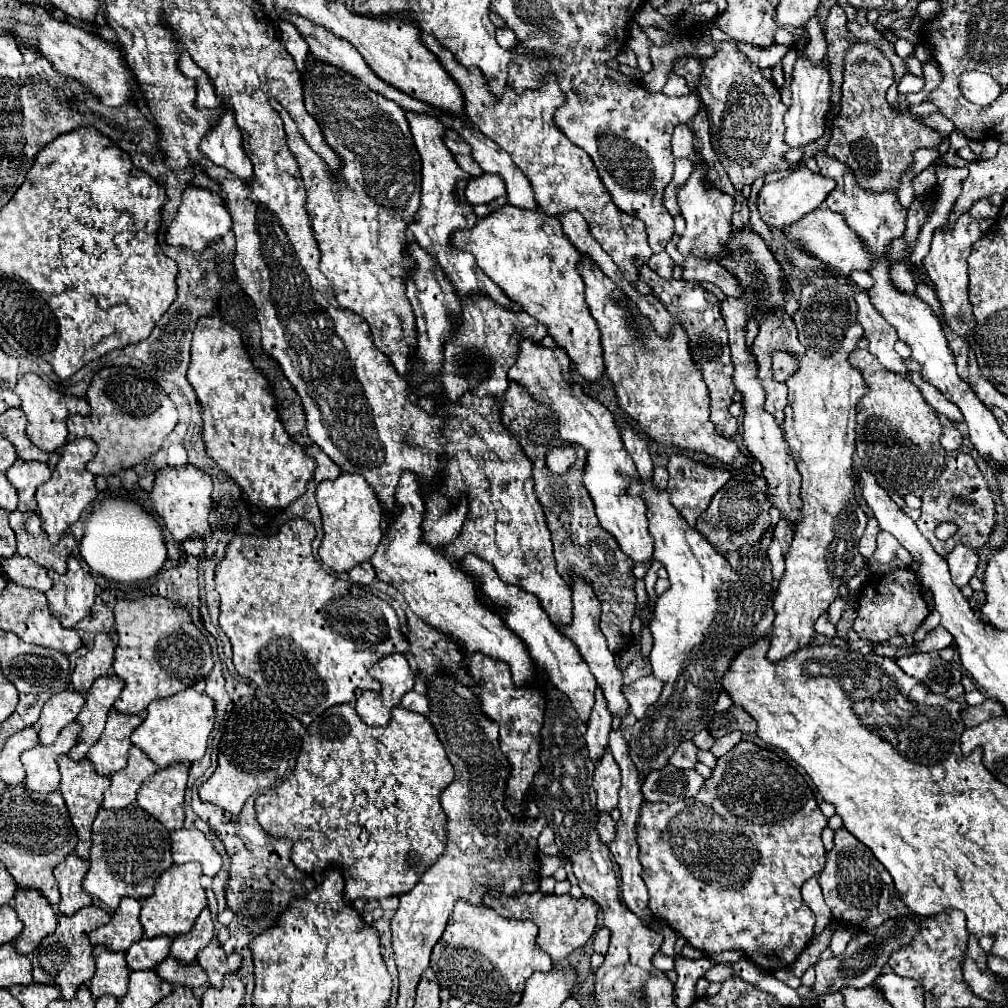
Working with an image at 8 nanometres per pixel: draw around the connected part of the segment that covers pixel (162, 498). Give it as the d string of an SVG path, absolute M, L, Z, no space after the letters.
M179 465L179 467L163 467L155 473L155 485L149 493L149 499L157 511L157 515L163 519L165 527L173 535L177 543L183 543L187 537L209 537L211 525L209 525L209 511L211 511L211 491L213 483L211 477L197 469L195 465Z

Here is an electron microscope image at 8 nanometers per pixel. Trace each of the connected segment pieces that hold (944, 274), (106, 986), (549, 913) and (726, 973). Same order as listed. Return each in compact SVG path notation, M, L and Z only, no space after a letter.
M981 199L977 201L969 211L965 211L951 227L947 229L937 229L933 233L933 241L931 241L931 251L925 255L923 259L923 271L927 275L927 279L931 281L939 305L941 305L941 313L943 313L943 321L945 325L955 333L961 335L967 343L971 343L973 339L973 331L975 331L975 319L973 319L973 311L971 311L971 303L969 303L969 275L967 275L967 257L971 253L971 245L981 239L981 231L979 231L979 221L985 217L997 217L999 209L993 207L989 203L989 199Z
M95 945L93 955L97 961L97 971L89 985L93 997L113 995L121 999L129 983L129 969L127 969L123 951L109 951L107 947Z
M535 891L533 895L515 895L513 899L505 899L505 895L501 895L501 899L495 899L493 895L485 893L483 905L495 909L499 915L505 915L507 919L533 921L539 927L537 947L545 951L553 963L565 959L571 951L583 947L591 939L591 935L595 933L597 913L599 913L597 903L585 895L581 899L575 899L569 893L567 895L545 895L541 891Z
M717 965L713 967L711 971L707 971L703 977L709 981L709 983L723 983L727 977L731 977L731 969L727 965Z

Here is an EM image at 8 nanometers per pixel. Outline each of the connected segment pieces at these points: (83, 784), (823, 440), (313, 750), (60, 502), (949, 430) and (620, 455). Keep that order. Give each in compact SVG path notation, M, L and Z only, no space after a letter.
M59 755L57 757L57 765L59 765L59 771L61 771L61 785L59 785L59 791L67 803L67 809L69 809L69 815L71 815L71 821L77 829L77 837L79 837L79 843L75 847L75 853L79 857L89 857L89 849L91 849L91 823L101 807L101 801L103 801L103 793L105 789L109 787L111 783L111 777L105 777L105 775L97 775L93 771L93 765L89 763L89 759L83 759L81 763L69 759L67 755Z
M825 271L825 275L807 275L805 277L805 283L803 283L803 291L801 291L801 301L799 301L799 309L797 313L793 315L793 321L797 325L797 331L799 331L799 341L803 343L803 347L807 349L805 355L793 355L799 363L799 369L793 373L793 377L789 377L785 381L785 385L789 387L787 391L787 407L785 407L785 423L783 423L783 431L785 431L785 439L789 443L789 453L793 455L795 459L795 465L797 465L797 471L801 475L801 501L803 501L803 519L795 525L795 537L793 537L793 543L791 543L791 549L789 553L785 555L785 575L783 579L779 581L779 587L777 587L777 593L775 593L775 601L773 601L773 609L777 613L775 621L773 621L773 627L771 627L771 647L769 647L769 661L779 661L783 659L785 655L805 647L811 643L811 637L815 633L813 629L813 623L817 621L817 617L837 599L837 591L839 591L839 585L849 581L851 579L851 573L849 571L859 571L861 567L865 567L865 559L859 555L857 551L857 545L859 545L859 539L865 531L865 525L867 525L867 515L865 511L861 509L861 503L859 503L859 489L855 485L855 479L851 475L851 469L853 469L853 451L856 448L856 405L857 401L865 395L867 387L865 387L865 379L861 377L861 371L857 371L849 361L849 353L857 349L857 341L863 337L863 327L857 323L857 303L855 303L855 293L853 293L853 287L849 287L849 283L845 283L845 277L839 275L839 273L831 273L831 271Z
M345 703L345 705L331 707L329 711L325 711L321 717L317 717L307 727L307 733L303 737L301 751L297 757L295 771L289 775L289 779L283 785L269 789L255 799L255 813L257 813L259 825L263 827L265 833L269 833L271 837L277 837L277 839L287 837L293 841L291 861L293 861L293 865L297 865L299 871L313 875L313 873L323 873L329 867L339 867L343 873L343 879L345 879L343 895L347 901L355 901L359 897L361 899L383 899L383 897L393 897L393 895L399 897L405 891L413 889L417 885L417 881L421 879L421 875L427 871L427 867L431 867L437 861L437 857L445 851L445 841L447 841L447 837L445 837L445 811L439 805L439 795L453 781L453 777L455 777L453 765L449 763L445 749L443 749L441 741L437 739L437 733L433 731L433 725L429 723L427 717L423 717L419 713L411 713L403 707L395 707L391 723L387 727L373 727L371 729L369 725L365 725L359 719L355 707Z
M75 437L69 443L65 443L61 449L53 451L49 457L49 467L51 467L51 479L47 483L43 483L37 493L35 499L39 503L39 517L43 521L43 527L49 535L51 545L55 545L59 541L59 537L63 535L63 531L75 523L79 519L79 515L95 501L97 497L97 489L95 489L95 477L85 469L85 465L93 459L93 455L97 453L97 443L93 443L93 439L89 437Z
M937 413L937 417L939 417L941 425L943 425L943 435L941 435L941 439L939 439L941 445L943 445L943 449L949 451L949 453L959 451L959 449L961 449L961 433L959 433L957 429L953 429L953 423L951 423L945 415Z
M523 339L519 343L519 359L509 369L509 381L517 381L523 385L533 399L547 405L553 413L557 413L559 421L559 437L569 443L577 443L587 451L587 463L583 469L583 485L589 491L599 523L605 531L609 531L617 541L621 551L629 555L635 563L647 561L653 557L653 537L647 529L647 505L645 501L633 495L627 495L629 483L639 481L639 473L631 455L625 451L621 441L619 427L615 425L615 417L595 399L587 397L581 387L573 385L571 379L571 361L561 347L545 349L539 347L531 339Z

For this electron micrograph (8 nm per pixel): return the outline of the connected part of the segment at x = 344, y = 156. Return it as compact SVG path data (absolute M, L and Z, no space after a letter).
M317 61L313 67L307 67L301 77L305 91L305 107L321 125L329 147L343 161L339 181L327 171L325 161L321 161L321 157L313 153L311 147L303 141L291 115L275 99L271 99L271 105L285 123L287 147L299 163L299 173L307 191L305 209L311 217L311 227L315 231L315 239L321 251L319 271L331 281L337 303L361 315L369 323L375 345L391 359L399 373L405 373L411 359L409 355L417 345L417 331L415 317L405 295L403 277L409 275L411 269L409 261L403 257L403 247L407 245L407 225L415 219L421 197L421 159L415 149L405 111L383 95L365 89L365 85L357 83L357 79L351 79L349 75L337 71L337 67L325 65L321 61Z

